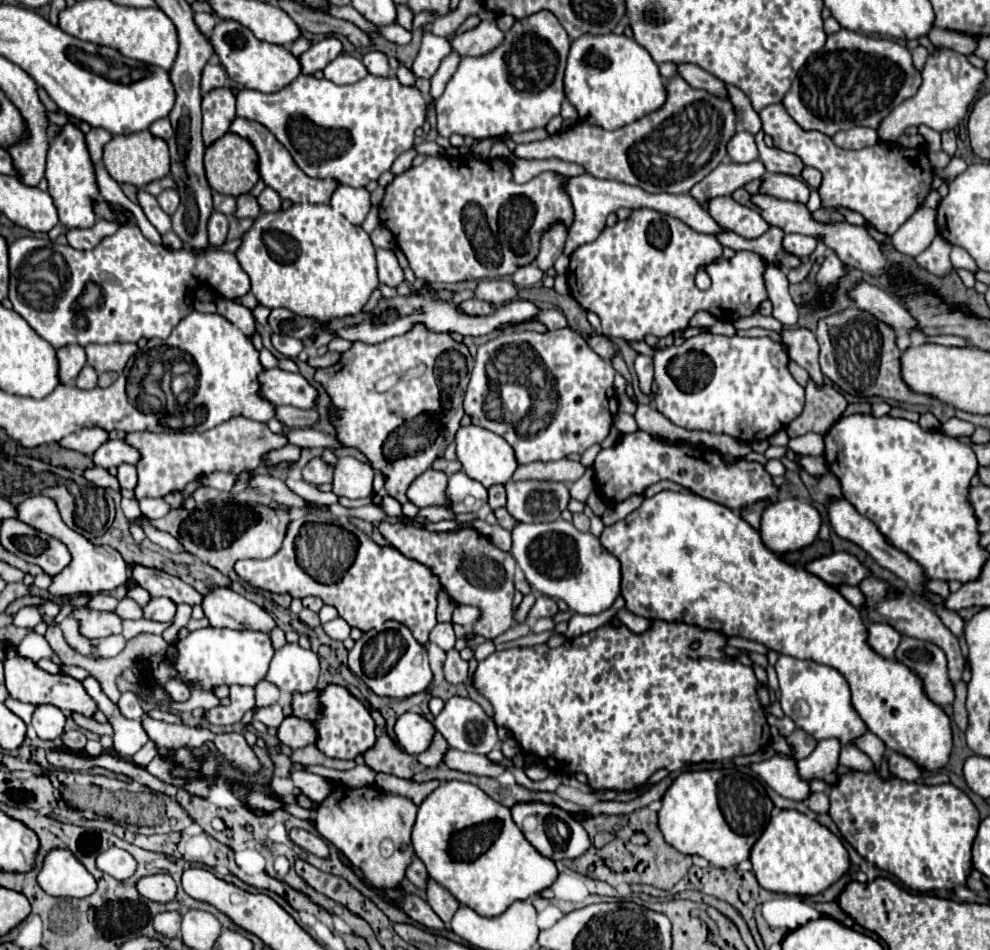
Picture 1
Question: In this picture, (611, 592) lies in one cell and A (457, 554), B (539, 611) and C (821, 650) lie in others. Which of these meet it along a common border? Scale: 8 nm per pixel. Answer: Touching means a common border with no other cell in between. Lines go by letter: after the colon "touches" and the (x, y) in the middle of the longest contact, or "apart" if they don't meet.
A: touches (514, 559)
B: touches (547, 595)
C: touches (617, 559)

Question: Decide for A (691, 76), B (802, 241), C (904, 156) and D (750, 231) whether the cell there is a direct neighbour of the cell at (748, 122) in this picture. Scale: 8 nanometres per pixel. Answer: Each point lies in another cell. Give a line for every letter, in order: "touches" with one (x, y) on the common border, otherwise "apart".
A: touches (727, 91)
B: apart
C: touches (760, 120)
D: apart

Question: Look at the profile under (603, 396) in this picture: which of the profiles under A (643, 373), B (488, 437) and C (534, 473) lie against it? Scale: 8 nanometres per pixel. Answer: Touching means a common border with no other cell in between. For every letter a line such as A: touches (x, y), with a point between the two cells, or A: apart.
A: apart
B: touches (501, 437)
C: touches (543, 461)

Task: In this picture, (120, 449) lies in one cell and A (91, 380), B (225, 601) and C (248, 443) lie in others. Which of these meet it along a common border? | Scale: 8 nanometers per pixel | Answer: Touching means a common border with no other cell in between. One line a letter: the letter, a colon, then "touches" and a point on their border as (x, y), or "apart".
A: apart
B: apart
C: touches (134, 448)

